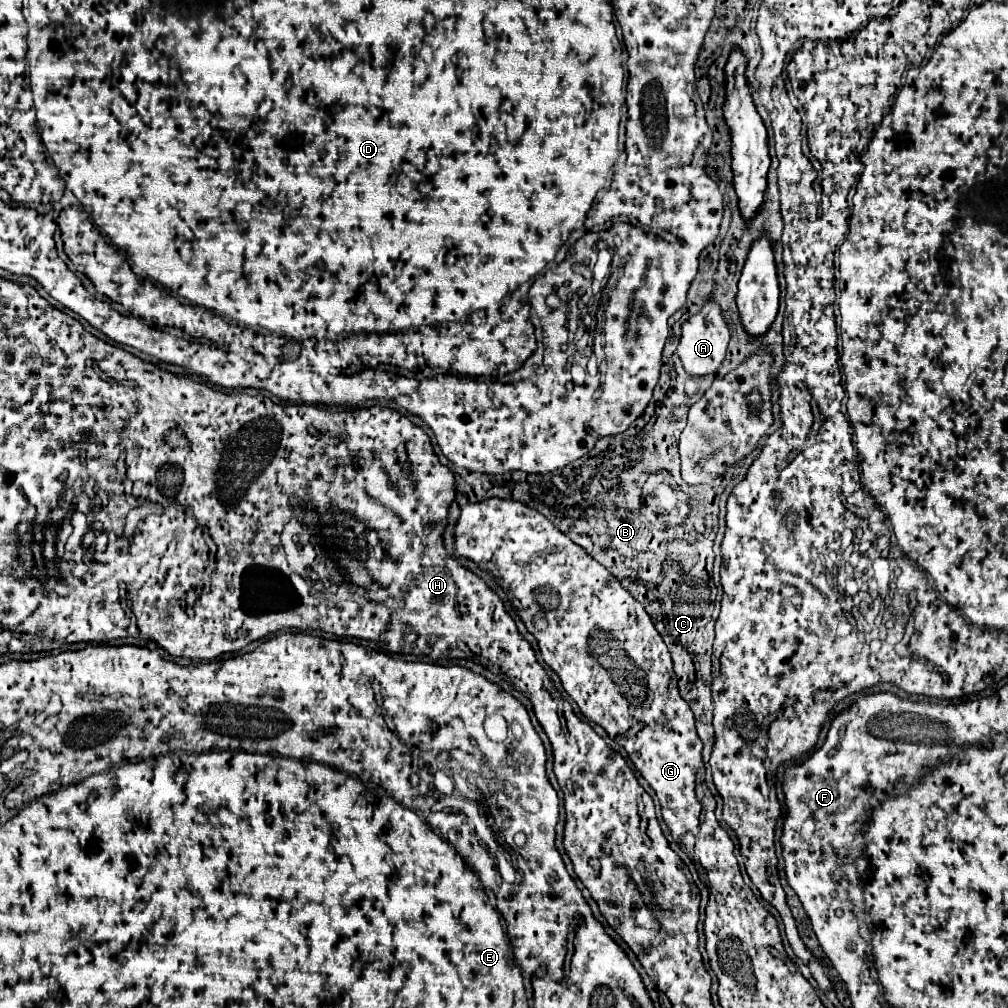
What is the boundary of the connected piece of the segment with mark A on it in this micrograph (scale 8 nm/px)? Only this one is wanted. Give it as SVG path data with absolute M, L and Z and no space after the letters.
M714 300L704 302L702 310L698 314L690 316L682 324L682 338L680 338L680 346L678 346L678 356L682 358L684 370L692 376L706 376L706 374L716 372L726 356L728 340L730 340L730 330L724 322L720 306Z

